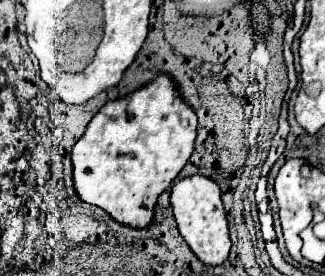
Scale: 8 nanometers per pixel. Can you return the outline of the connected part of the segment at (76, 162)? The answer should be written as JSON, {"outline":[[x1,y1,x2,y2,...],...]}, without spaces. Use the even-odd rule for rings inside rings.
{"outline":[[159,75,143,89,123,99,109,101,91,119,87,131,75,143,71,153,75,193,79,195,81,201,97,205,103,211,107,211,117,223,143,229,145,225,153,223,153,209,157,205,159,195,173,185,173,181,189,161,195,149,195,137,197,137,197,115,181,99,173,79,169,75]]}

